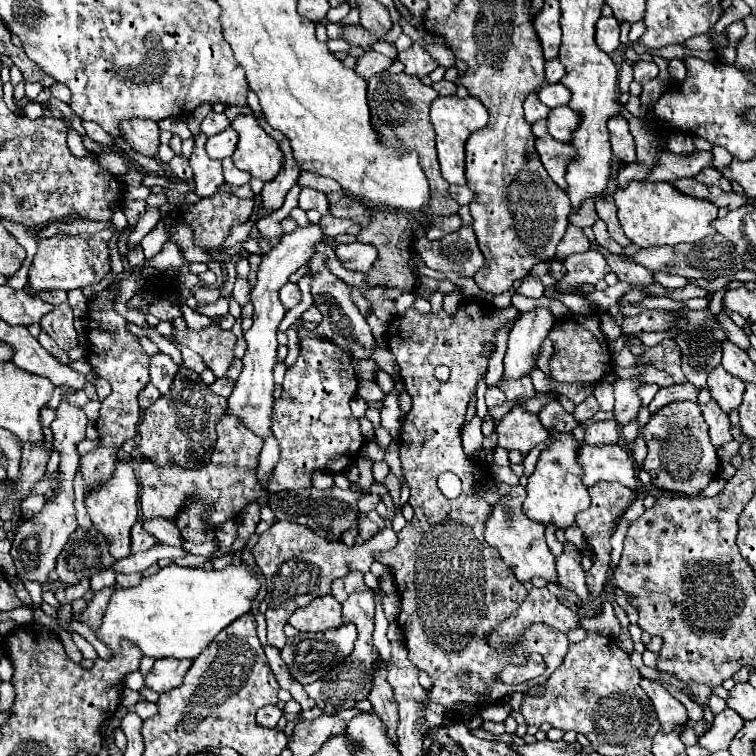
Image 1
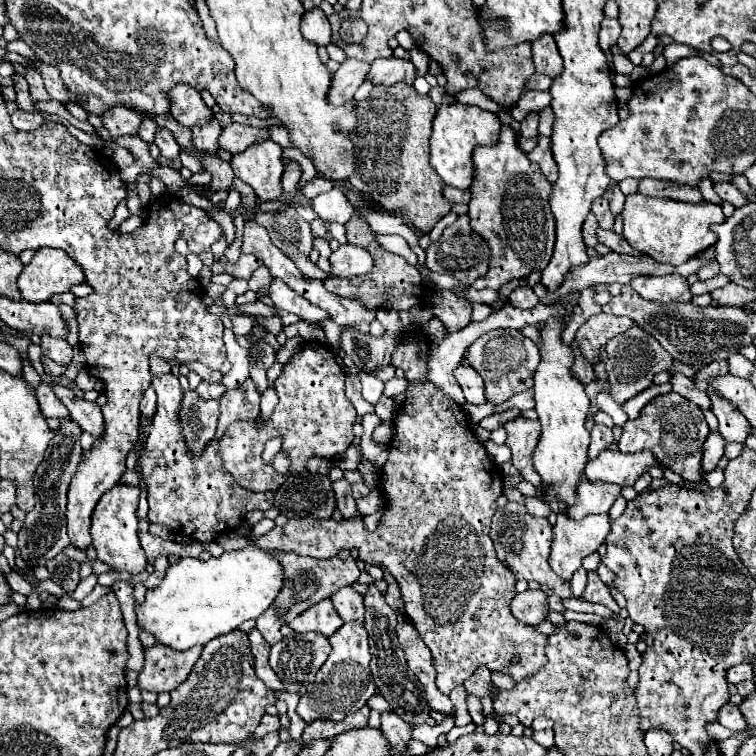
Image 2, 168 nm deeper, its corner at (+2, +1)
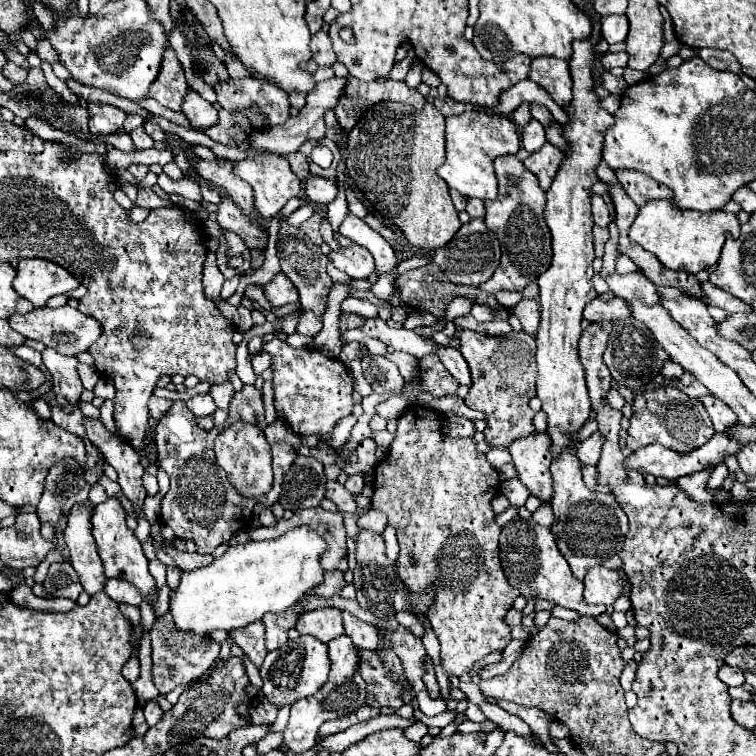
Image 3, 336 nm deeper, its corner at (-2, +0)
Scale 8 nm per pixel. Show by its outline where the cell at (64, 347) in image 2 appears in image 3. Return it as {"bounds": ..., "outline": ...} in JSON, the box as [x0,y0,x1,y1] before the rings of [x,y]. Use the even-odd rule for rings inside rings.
{"bounds":[42,350,82,406],"outline":[[[44,350],[42,352],[42,362],[52,374],[52,390],[56,396],[64,396],[72,406],[80,406],[80,394],[82,394],[82,382],[76,372],[78,360],[68,358],[62,354],[56,354],[56,350]]]}

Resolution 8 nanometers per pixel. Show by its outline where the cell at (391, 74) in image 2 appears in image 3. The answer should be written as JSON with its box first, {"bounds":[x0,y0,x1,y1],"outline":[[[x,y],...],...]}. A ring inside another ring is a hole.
{"bounds":[334,76,426,134],"outline":[[[346,76],[346,86],[340,94],[338,104],[334,106],[334,114],[340,122],[342,132],[348,134],[356,126],[356,122],[364,116],[364,112],[368,112],[370,106],[386,100],[408,104],[418,112],[426,104],[426,98],[420,92],[410,90],[404,82],[398,82],[398,80],[386,80],[382,84],[360,82],[352,76]]]}

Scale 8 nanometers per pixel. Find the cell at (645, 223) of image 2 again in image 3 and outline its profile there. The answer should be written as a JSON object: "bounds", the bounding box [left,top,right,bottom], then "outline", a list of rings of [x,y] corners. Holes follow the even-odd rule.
{"bounds":[630,200,740,274],"outline":[[[670,200],[644,204],[630,228],[630,238],[644,250],[652,252],[668,270],[684,270],[690,274],[708,270],[718,262],[726,234],[730,234],[732,238],[740,236],[740,222],[734,214],[700,214],[696,210],[680,214],[680,210],[672,210]]]}

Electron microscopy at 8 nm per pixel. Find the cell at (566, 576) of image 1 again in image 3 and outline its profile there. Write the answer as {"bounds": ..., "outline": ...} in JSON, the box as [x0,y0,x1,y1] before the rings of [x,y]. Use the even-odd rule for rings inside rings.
{"bounds":[550,448,628,580],"outline":[[[566,448],[558,454],[550,466],[550,472],[554,482],[554,496],[550,500],[550,506],[554,510],[554,524],[550,530],[556,538],[558,550],[570,564],[572,574],[578,580],[584,580],[586,572],[592,566],[600,566],[606,558],[622,550],[624,538],[628,534],[628,518],[614,502],[612,494],[592,492],[586,488],[580,474],[580,460],[572,448]]]}

